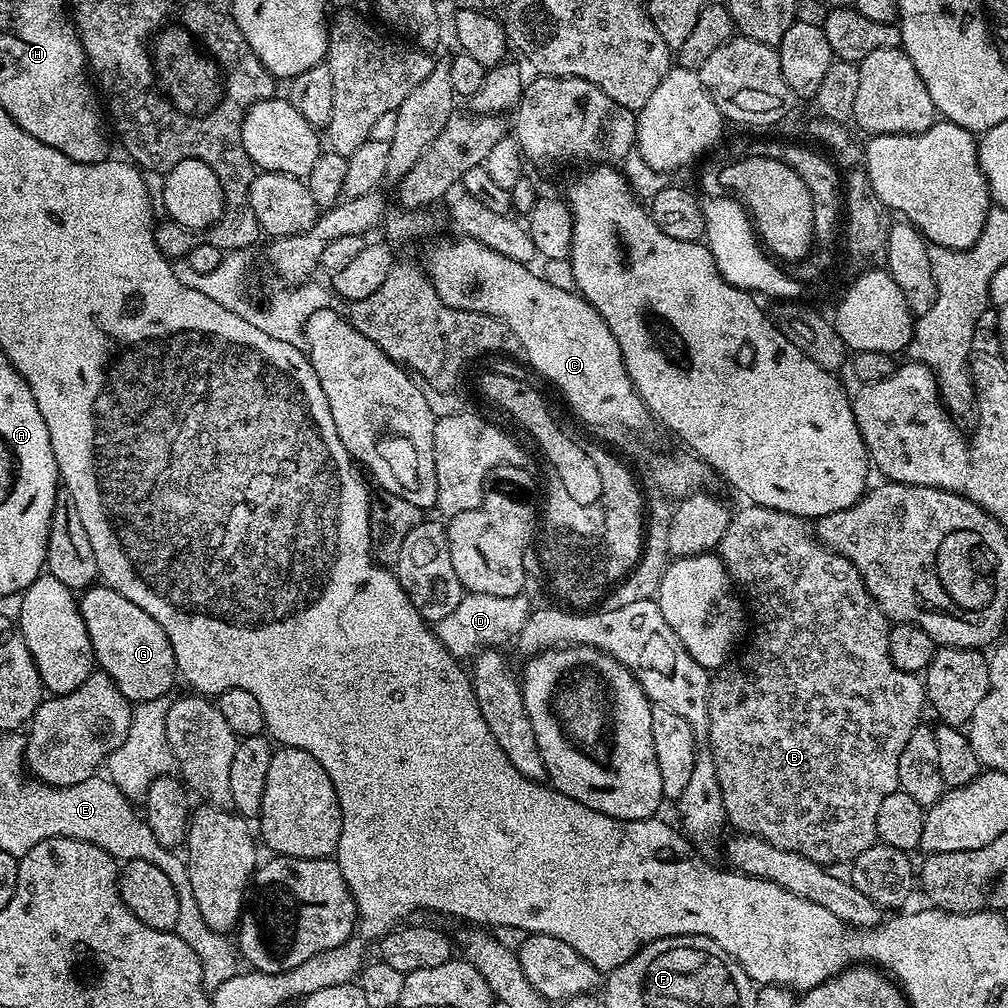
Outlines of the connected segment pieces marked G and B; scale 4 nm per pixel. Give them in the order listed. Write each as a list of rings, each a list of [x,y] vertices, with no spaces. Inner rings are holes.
[[[93,586],[87,589],[79,597],[78,603],[90,634],[95,663],[98,665],[99,671],[105,672],[116,683],[118,690],[122,690],[125,698],[139,702],[153,700],[159,696],[168,696],[171,693],[172,683],[178,680],[178,673],[172,644],[168,641],[168,636],[162,630],[162,626],[158,622],[154,622],[154,618],[150,618],[150,614],[146,614],[146,610],[142,610],[142,606],[134,606],[134,602],[130,602],[130,598],[118,594],[113,588],[107,586]]]
[[[751,502],[731,513],[726,534],[722,534],[718,545],[718,555],[732,583],[745,597],[752,599],[752,608],[756,611],[756,629],[752,632],[752,641],[744,653],[741,651],[734,662],[719,669],[711,677],[708,690],[708,738],[707,747],[712,749],[714,766],[718,770],[718,782],[722,786],[722,802],[726,806],[727,823],[732,824],[737,833],[754,835],[770,842],[779,849],[802,854],[811,861],[825,866],[851,863],[858,854],[874,844],[877,832],[878,806],[886,794],[894,794],[899,789],[898,757],[902,746],[910,742],[910,734],[922,722],[920,711],[926,708],[924,681],[917,673],[903,672],[894,666],[888,649],[888,630],[890,621],[884,611],[876,605],[876,599],[866,591],[862,574],[842,554],[825,548],[810,531],[810,524],[803,516],[789,512],[779,512],[773,508],[764,508]],[[866,740],[872,740],[865,752],[852,752],[856,746]]]

